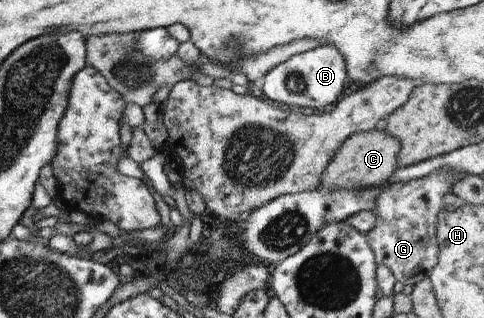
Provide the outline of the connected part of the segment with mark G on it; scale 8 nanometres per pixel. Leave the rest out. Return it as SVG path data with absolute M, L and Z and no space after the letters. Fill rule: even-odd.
M433 173L406 183L393 183L375 199L376 221L366 234L377 265L386 266L403 286L427 278L437 262L438 246L435 226L438 212L443 208L443 194L450 192L453 181L464 177L453 173Z

